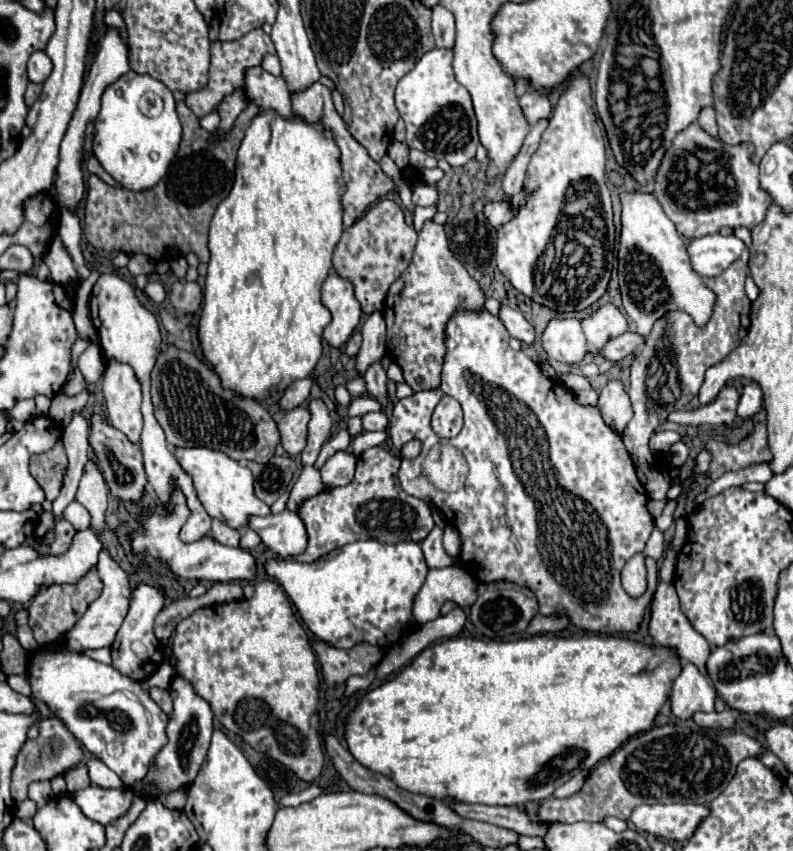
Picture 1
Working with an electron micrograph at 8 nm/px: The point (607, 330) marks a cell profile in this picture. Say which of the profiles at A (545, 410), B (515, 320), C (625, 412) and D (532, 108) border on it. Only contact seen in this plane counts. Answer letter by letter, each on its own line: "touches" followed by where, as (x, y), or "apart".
A: apart
B: apart
C: apart
D: apart

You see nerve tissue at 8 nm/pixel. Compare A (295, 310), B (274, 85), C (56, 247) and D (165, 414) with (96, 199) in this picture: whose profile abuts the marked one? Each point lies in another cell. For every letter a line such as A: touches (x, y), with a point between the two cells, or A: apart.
A: touches (231, 187)
B: touches (256, 104)
C: apart
D: apart

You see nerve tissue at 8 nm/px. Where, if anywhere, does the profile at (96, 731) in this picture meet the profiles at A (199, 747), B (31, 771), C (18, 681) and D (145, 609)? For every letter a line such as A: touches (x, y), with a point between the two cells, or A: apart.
A: touches (155, 755)
B: touches (69, 730)
C: touches (29, 684)
D: touches (125, 674)

